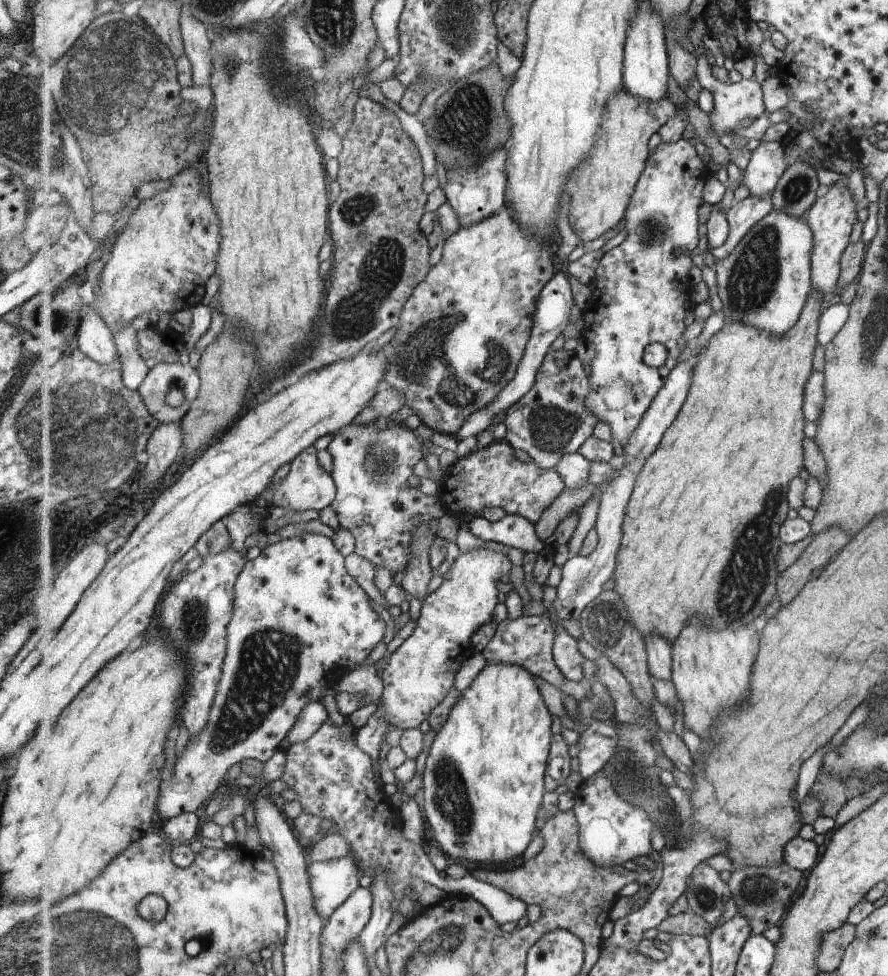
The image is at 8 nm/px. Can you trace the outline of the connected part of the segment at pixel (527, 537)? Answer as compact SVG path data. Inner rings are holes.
M505 515L496 522L490 522L479 516L472 519L466 526L481 540L499 542L506 545L506 548L520 548L525 553L540 553L548 545L548 542L537 536L533 522L521 515Z

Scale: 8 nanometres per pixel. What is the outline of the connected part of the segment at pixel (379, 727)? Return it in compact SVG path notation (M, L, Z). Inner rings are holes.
M479 547L461 553L461 556L457 558L457 564L453 564L453 570L442 576L441 586L427 596L427 600L424 600L422 612L414 631L394 651L383 671L384 692L381 694L381 703L368 717L365 725L355 730L354 736L357 746L371 758L373 772L375 772L377 778L379 778L379 772L377 772L375 764L378 760L381 736L384 734L386 727L392 726L393 728L395 726L396 729L404 731L418 729L431 716L431 712L447 698L463 662L477 652L473 644L473 636L485 622L489 622L493 618L493 612L495 612L495 608L499 604L499 596L501 596L499 580L509 577L512 568L513 564L507 556L506 548L499 552L499 550Z

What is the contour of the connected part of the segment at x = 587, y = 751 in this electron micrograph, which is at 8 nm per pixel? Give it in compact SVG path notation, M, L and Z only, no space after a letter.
M591 719L589 726L580 731L579 741L578 772L584 781L599 773L617 752L618 727L607 721Z

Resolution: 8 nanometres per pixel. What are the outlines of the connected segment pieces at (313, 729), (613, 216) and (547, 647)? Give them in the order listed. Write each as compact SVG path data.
M321 702L308 704L301 712L300 718L297 719L296 726L292 728L292 731L280 745L280 750L285 752L295 744L307 742L313 735L317 735L325 724L327 716L329 716L329 712Z
M626 87L623 92L613 94L605 108L604 123L593 153L573 172L566 187L571 198L568 220L579 242L601 238L607 230L612 232L625 219L637 182L648 163L649 140L677 114L677 110L669 98L637 98Z
M547 614L524 616L511 619L507 616L500 622L497 634L489 642L482 654L488 664L519 664L535 676L565 676L555 664L551 648L555 638L555 624L551 624Z

